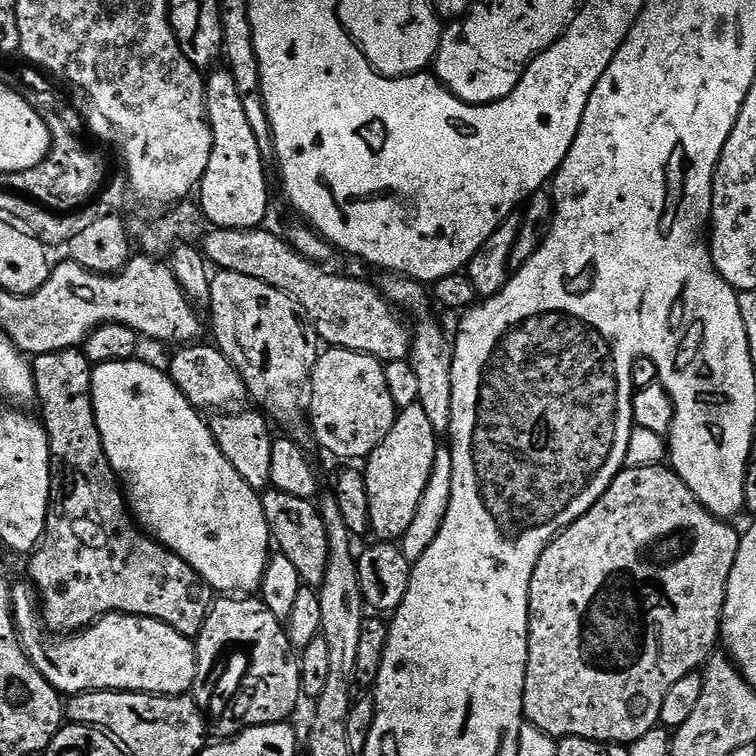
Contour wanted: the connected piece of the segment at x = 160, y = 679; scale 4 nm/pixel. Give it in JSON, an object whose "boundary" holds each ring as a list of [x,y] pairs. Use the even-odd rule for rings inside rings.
{"boundary":[[[23,582],[11,589],[12,616],[16,620],[16,632],[20,636],[20,645],[30,662],[62,694],[77,692],[150,692],[153,696],[183,696],[191,693],[196,680],[196,645],[177,628],[166,626],[157,620],[145,616],[126,616],[113,614],[101,616],[89,628],[77,631],[69,640],[53,638],[40,610],[35,588],[31,583]]]}

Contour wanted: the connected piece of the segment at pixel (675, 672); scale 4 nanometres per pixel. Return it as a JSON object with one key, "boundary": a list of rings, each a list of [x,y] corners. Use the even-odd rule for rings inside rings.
{"boundary":[[[659,464],[658,466],[642,466],[641,468],[625,467],[617,474],[610,482],[606,494],[602,494],[602,498],[598,498],[598,502],[594,502],[594,506],[590,506],[590,510],[586,514],[582,514],[582,518],[578,518],[578,522],[571,524],[564,532],[558,533],[546,546],[542,558],[538,558],[538,566],[534,570],[532,581],[530,582],[530,590],[528,591],[528,661],[526,662],[526,682],[524,683],[525,721],[533,724],[535,728],[542,730],[553,738],[577,736],[578,738],[601,740],[603,744],[623,744],[625,746],[631,746],[635,740],[642,738],[642,734],[646,734],[651,728],[657,727],[660,724],[662,704],[666,697],[671,696],[672,691],[680,687],[681,682],[696,674],[692,672],[698,671],[699,668],[701,671],[721,643],[720,621],[724,618],[726,586],[730,582],[730,570],[734,570],[734,562],[738,558],[738,546],[740,545],[741,538],[741,533],[739,531],[735,532],[731,528],[732,526],[729,521],[719,520],[714,514],[710,514],[710,510],[706,510],[702,506],[702,502],[698,502],[698,498],[694,498],[690,486],[686,486],[686,482],[682,482],[682,478],[676,472],[672,471],[671,467],[665,466],[664,464]]]}

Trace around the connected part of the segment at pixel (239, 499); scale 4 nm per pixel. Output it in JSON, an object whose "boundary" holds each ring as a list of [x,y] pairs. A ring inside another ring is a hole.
{"boundary":[[[137,358],[123,360],[122,362],[106,362],[105,364],[95,365],[92,370],[92,405],[96,415],[96,425],[100,431],[102,446],[106,450],[106,458],[112,469],[115,470],[119,483],[126,489],[126,503],[137,525],[147,535],[151,536],[157,544],[162,544],[174,554],[181,556],[217,593],[255,593],[259,589],[264,571],[268,565],[270,555],[268,547],[273,547],[274,544],[272,532],[268,529],[268,523],[266,522],[266,514],[262,510],[261,493],[257,489],[251,488],[246,482],[242,482],[238,470],[234,470],[234,466],[230,466],[230,462],[226,462],[222,450],[216,444],[216,438],[212,434],[211,427],[206,423],[206,420],[200,417],[203,415],[198,409],[180,393],[178,386],[174,386],[174,382],[168,377],[167,371],[160,369],[159,372],[154,365],[143,364],[142,360]]]}

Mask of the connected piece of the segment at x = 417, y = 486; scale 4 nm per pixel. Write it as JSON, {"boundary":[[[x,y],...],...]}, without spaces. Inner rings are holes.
{"boundary":[[[417,402],[397,411],[390,434],[386,434],[368,455],[362,471],[366,478],[366,494],[370,494],[371,531],[377,532],[381,541],[396,542],[407,537],[410,522],[414,522],[414,514],[418,514],[418,502],[422,502],[422,494],[426,494],[437,447],[434,426],[430,426],[426,410]]]}

